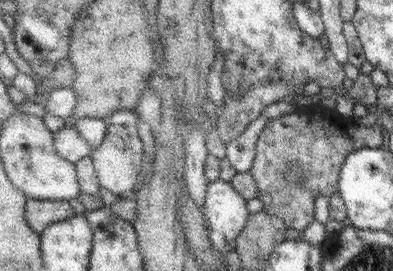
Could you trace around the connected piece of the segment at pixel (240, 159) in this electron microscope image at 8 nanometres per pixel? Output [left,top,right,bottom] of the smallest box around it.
[226,115,273,173]

